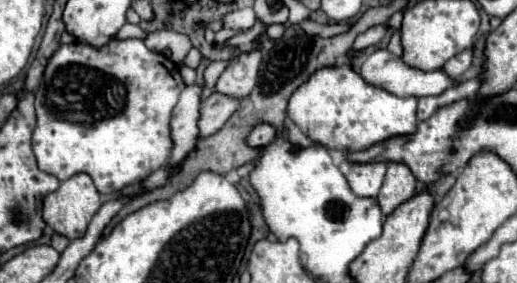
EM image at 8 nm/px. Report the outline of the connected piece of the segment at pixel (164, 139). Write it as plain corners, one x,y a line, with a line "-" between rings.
112,39
102,47
92,47
86,43
62,45
52,55
44,71
44,79
36,89
38,123
34,129
32,147
38,167
60,181
86,171
94,179
98,193
104,195
112,195
128,185
140,183
150,173
160,169
170,157
170,117
184,89
186,83
180,77
178,65
166,55
148,49
142,39

